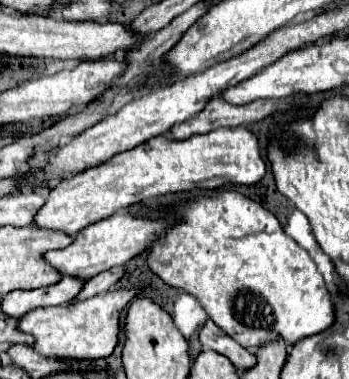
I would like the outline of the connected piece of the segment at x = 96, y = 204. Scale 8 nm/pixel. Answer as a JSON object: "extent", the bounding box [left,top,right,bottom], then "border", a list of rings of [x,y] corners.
{"extent":[35,127,265,235],"border":[[[245,127],[217,129],[183,141],[169,141],[159,135],[141,143],[137,149],[111,157],[105,165],[85,169],[75,177],[61,181],[51,189],[47,203],[35,217],[35,225],[77,235],[87,225],[151,197],[193,189],[219,189],[223,185],[255,185],[263,177],[265,161],[261,157],[259,139]]]}

